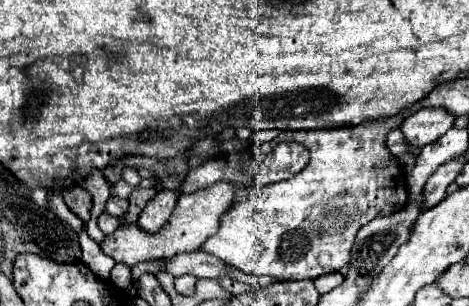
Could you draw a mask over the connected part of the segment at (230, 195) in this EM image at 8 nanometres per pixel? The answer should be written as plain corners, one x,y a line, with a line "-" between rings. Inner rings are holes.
222,180
210,188
202,188
202,190
190,192
190,194
182,194
178,198
178,204
176,204
172,216
170,216
170,222
164,226
164,230
160,230
160,234
148,234
148,232
136,228
136,224
120,226
114,234
104,238
100,248
104,254
112,256
116,262
122,262
126,266
134,266
138,262
146,262
152,258
156,258
156,260
168,258
168,256
174,256
178,252
198,250
208,236
216,234
220,218
236,202
236,190
238,190
238,186
234,182

